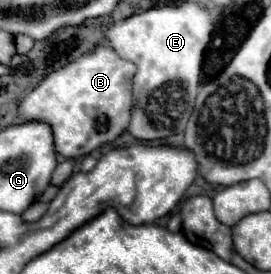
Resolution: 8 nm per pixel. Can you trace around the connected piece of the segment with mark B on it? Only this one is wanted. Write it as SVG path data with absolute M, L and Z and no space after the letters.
M98 46L94 52L82 54L80 58L68 62L60 70L48 74L20 104L20 122L42 120L52 126L56 152L64 158L78 158L90 154L94 148L114 142L120 134L128 130L130 110L132 110L132 76L136 66L130 60L120 58L110 46Z

